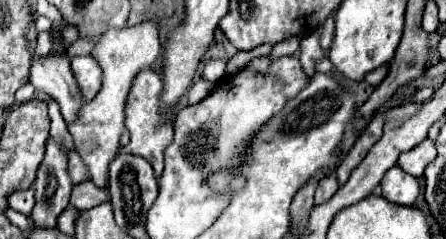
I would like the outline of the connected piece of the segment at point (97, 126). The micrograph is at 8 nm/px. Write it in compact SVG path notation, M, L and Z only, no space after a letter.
M142 22L132 28L126 26L118 30L116 28L108 30L90 54L92 58L98 60L102 68L102 88L92 102L80 106L80 120L76 120L76 124L68 124L68 130L76 142L78 154L82 156L90 170L92 182L100 188L106 184L108 164L114 160L120 148L120 134L124 130L124 104L132 80L140 72L140 68L148 68L158 58L160 54L158 50L160 50L158 26L154 22Z

